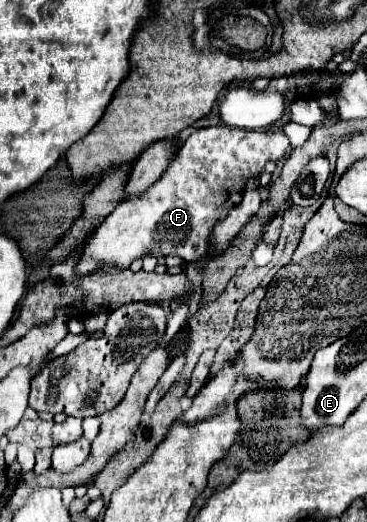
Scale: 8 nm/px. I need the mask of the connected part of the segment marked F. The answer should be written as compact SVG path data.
M217 125L193 131L177 151L165 175L147 191L123 199L89 237L77 271L87 275L107 265L129 267L135 259L145 255L175 255L185 263L209 257L213 227L239 203L247 181L261 175L265 163L269 159L281 159L287 149L289 137L279 129L245 131Z

